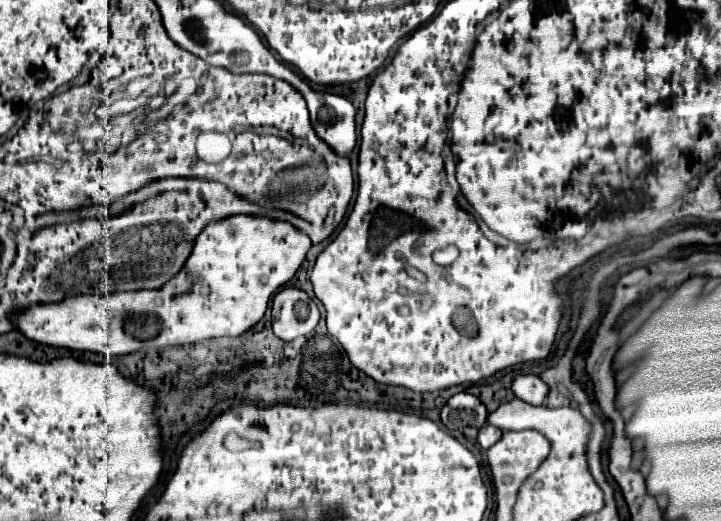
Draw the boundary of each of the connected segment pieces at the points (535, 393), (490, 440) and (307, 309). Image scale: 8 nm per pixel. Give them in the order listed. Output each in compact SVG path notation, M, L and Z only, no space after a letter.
M519 375L513 381L513 393L531 405L543 405L547 397L547 383L535 375Z
M485 425L485 427L479 431L477 441L479 441L479 445L481 445L483 449L489 449L489 447L493 447L493 445L501 439L501 435L503 435L501 429L497 429L497 427L493 427L493 425Z
M285 287L273 297L273 333L281 341L311 335L319 317L315 301L297 287Z

